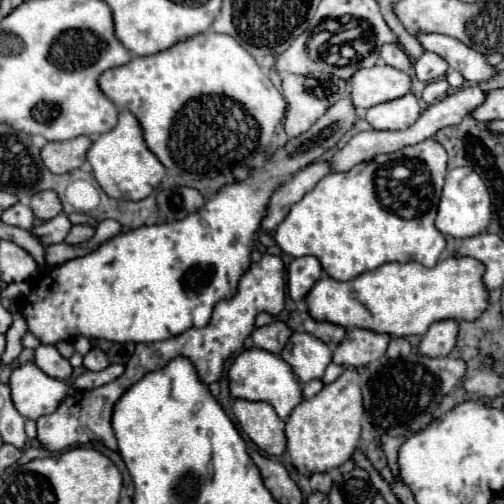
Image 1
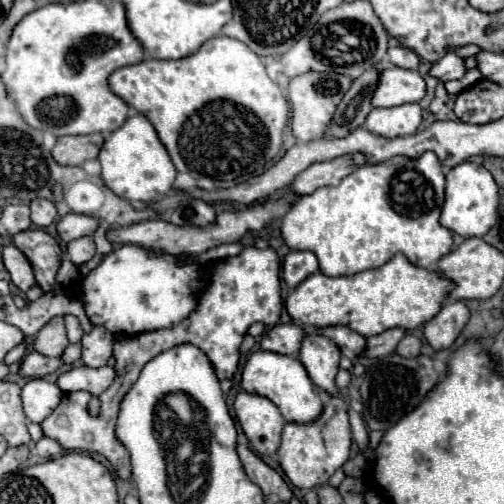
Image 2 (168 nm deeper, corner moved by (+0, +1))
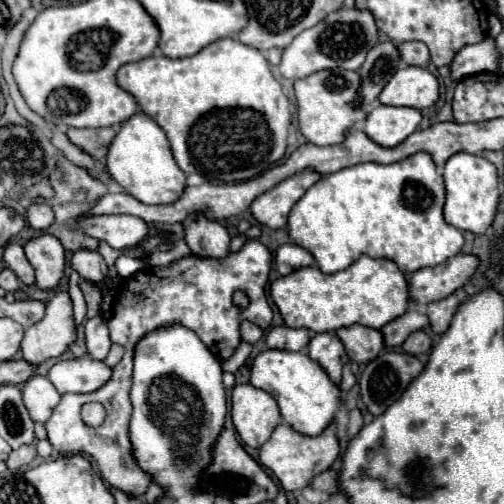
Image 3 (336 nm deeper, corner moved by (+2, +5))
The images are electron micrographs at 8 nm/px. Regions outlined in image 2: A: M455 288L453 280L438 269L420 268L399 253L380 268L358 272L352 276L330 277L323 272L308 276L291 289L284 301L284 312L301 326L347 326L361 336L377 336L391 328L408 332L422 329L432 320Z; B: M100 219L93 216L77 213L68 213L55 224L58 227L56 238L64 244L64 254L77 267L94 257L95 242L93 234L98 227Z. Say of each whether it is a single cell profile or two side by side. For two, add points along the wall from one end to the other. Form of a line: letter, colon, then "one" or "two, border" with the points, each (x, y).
A: one
B: two, border (92, 237), (90, 235), (82, 235), (71, 239), (65, 245)

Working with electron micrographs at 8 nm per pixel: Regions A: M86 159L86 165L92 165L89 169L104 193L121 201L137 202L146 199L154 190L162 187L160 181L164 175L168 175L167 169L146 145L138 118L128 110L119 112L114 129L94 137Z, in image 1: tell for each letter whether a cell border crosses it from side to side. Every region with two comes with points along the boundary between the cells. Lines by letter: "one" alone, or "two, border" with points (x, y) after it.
A: one

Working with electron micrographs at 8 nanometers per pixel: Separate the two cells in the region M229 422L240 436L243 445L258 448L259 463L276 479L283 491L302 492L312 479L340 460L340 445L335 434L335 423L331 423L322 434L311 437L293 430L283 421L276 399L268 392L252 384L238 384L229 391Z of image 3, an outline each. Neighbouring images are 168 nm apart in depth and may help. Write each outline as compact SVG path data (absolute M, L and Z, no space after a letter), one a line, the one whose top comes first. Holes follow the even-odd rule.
M238 384L229 391L229 422L243 445L260 449L272 431L283 423L276 399L252 384Z
M279 423L270 435L269 439L260 445L258 451L259 463L276 479L283 491L292 493L302 492L307 488L312 479L318 476L334 463L340 460L340 445L335 434L335 423L331 423L322 434L311 437L304 436L293 430L288 423Z

